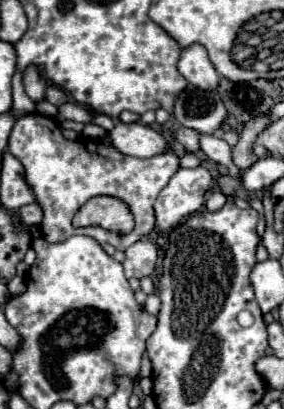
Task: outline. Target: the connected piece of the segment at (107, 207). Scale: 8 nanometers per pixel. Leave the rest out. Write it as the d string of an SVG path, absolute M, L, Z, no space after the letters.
M95 197L87 201L73 217L75 227L85 227L85 225L101 225L111 231L121 231L129 233L133 229L133 215L129 207L113 197Z

